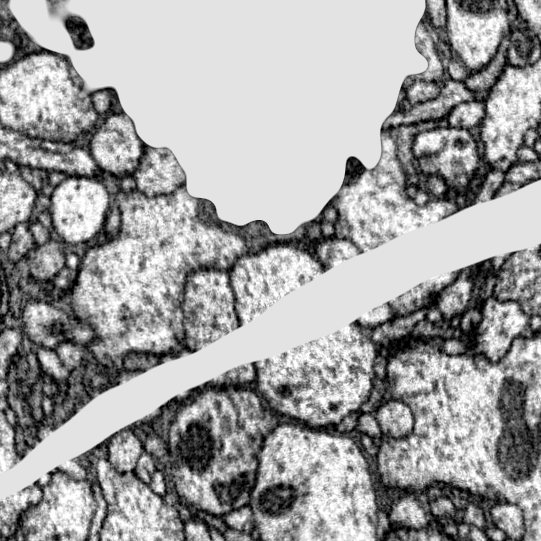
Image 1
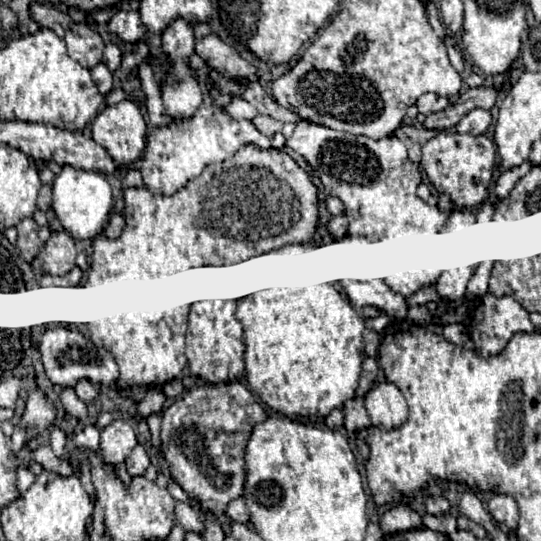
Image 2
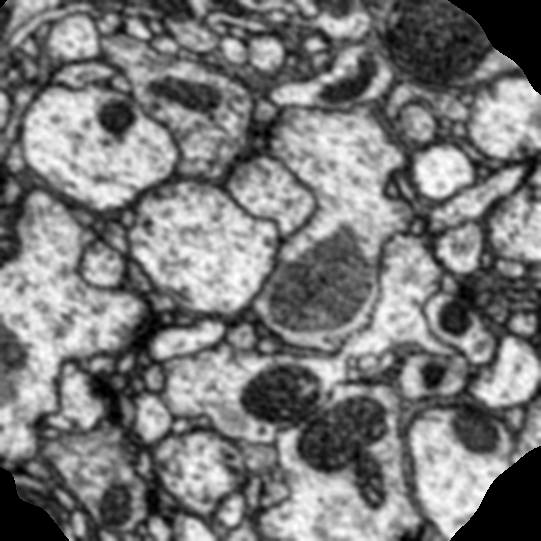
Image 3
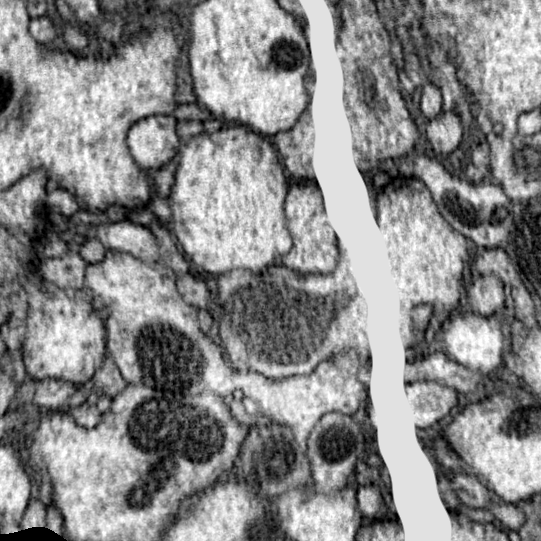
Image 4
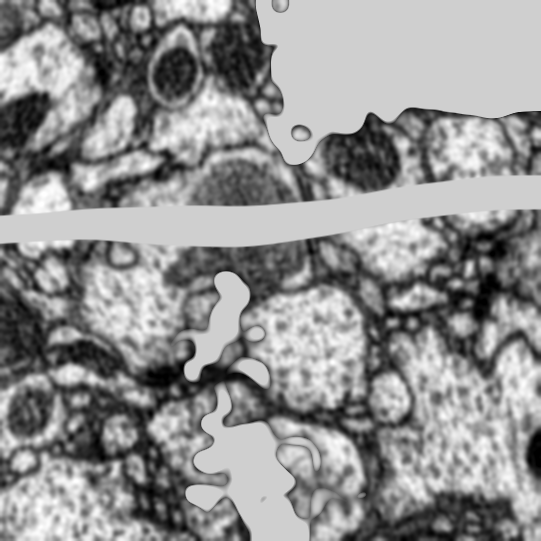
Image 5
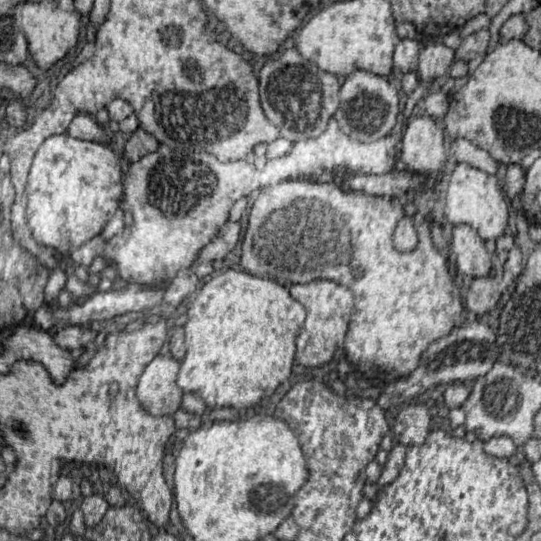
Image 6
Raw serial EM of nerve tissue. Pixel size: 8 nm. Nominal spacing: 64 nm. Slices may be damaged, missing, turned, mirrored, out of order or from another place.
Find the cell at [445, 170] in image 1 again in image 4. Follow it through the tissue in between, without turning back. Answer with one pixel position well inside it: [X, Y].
[64, 337]

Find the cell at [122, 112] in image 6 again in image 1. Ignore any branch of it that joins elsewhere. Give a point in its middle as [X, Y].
[422, 91]

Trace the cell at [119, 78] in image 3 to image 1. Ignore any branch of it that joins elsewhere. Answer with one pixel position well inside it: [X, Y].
[241, 519]

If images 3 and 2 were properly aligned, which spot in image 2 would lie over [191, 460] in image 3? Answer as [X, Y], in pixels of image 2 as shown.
[460, 178]

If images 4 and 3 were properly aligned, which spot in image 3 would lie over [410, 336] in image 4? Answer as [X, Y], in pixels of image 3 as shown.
[401, 216]

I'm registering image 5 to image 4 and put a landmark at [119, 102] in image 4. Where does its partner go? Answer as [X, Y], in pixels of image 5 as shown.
[425, 442]

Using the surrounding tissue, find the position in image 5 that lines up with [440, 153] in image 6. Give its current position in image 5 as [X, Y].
[89, 144]

